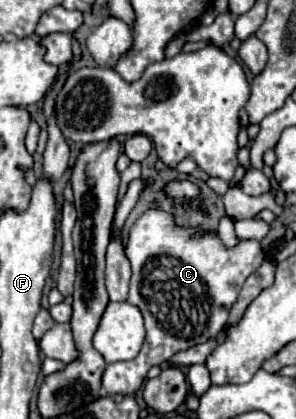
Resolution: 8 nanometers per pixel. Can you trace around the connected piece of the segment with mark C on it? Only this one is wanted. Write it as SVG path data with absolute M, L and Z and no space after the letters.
M147 209L139 215L139 219L133 223L129 231L129 241L125 245L125 257L129 259L131 269L133 269L127 301L139 307L145 319L147 337L141 347L141 353L133 361L121 361L121 363L107 365L103 373L103 387L107 395L133 395L143 385L147 371L153 365L163 365L175 353L195 347L199 343L207 343L209 339L217 337L229 321L229 311L233 303L237 301L237 295L239 295L239 289L245 277L249 277L253 271L259 269L259 265L265 259L265 253L257 239L239 239L235 247L225 247L217 233L203 231L199 227L177 225L175 215L161 211L161 209Z

